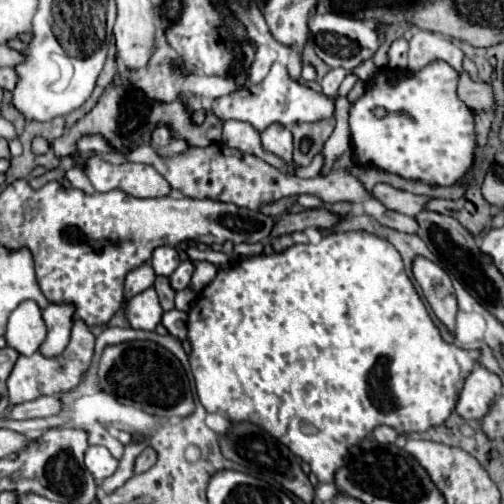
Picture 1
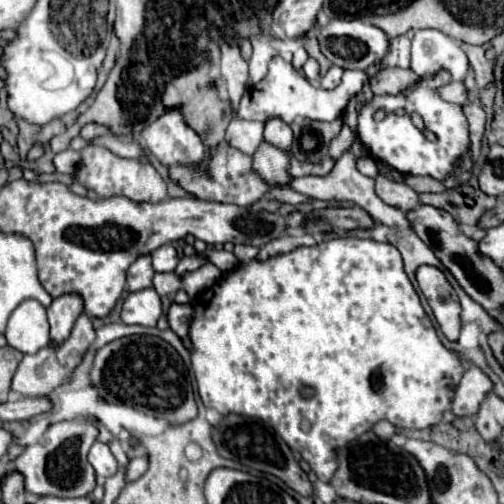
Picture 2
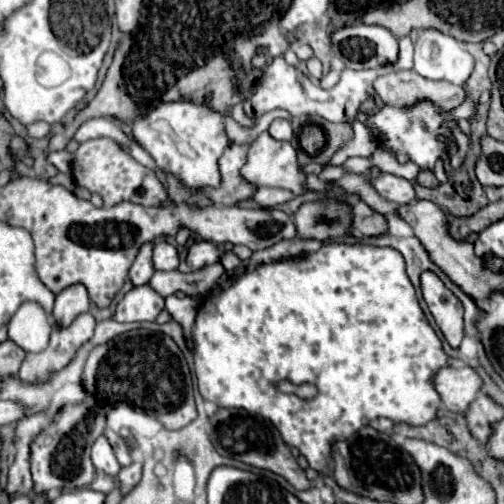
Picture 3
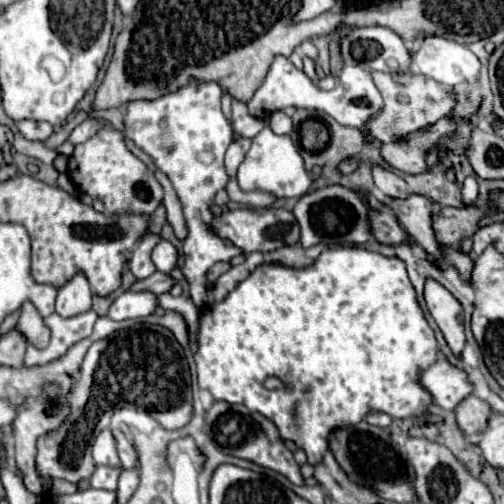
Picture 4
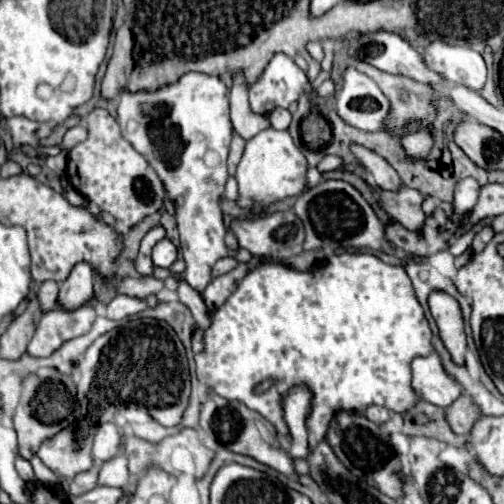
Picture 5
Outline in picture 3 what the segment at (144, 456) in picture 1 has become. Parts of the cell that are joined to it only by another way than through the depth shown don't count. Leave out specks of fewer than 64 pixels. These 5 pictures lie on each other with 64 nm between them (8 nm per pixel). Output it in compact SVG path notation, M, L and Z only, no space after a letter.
M132 462L130 466L122 468L122 470L118 472L118 480L120 480L120 490L122 490L122 494L126 494L128 490L132 490L132 488L138 484L140 476L142 476L142 462Z

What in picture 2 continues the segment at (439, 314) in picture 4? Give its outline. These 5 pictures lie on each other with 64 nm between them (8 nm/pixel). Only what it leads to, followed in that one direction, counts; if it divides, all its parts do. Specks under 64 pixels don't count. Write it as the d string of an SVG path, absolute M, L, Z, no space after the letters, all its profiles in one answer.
M422 264L416 270L416 280L420 284L422 294L426 296L442 332L448 340L458 340L460 332L460 302L458 296L444 276L444 272L436 266Z

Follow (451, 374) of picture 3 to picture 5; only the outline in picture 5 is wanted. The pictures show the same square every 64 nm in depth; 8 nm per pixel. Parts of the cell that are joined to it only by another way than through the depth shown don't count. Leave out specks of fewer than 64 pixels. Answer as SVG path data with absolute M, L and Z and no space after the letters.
M436 352L426 358L416 358L412 362L412 372L412 386L418 396L440 408L448 408L464 392L464 388L452 376L446 374L442 360Z

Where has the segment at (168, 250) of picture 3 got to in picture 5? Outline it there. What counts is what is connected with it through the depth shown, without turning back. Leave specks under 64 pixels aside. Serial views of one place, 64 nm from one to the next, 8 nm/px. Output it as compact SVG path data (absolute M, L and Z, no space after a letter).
M168 238L160 240L152 250L152 262L158 268L170 268L176 262L176 256L178 256L178 250Z

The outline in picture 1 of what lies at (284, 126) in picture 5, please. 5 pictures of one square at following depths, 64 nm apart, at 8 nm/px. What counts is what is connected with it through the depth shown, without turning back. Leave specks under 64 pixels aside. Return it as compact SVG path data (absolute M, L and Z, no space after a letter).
M272 124L262 132L262 148L284 158L288 162L288 172L292 172L292 132L282 124Z

